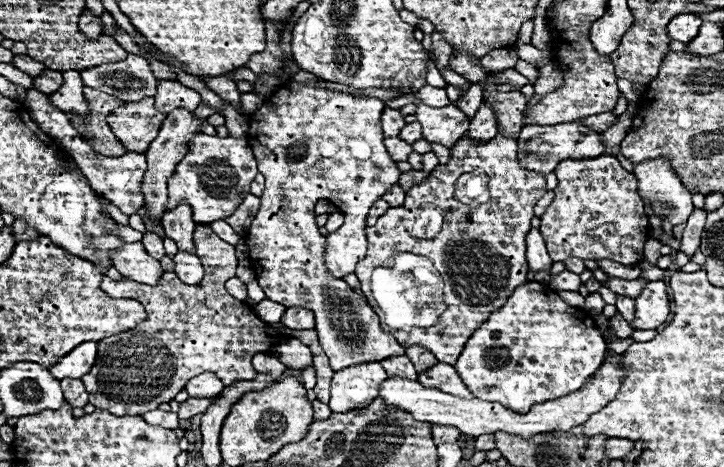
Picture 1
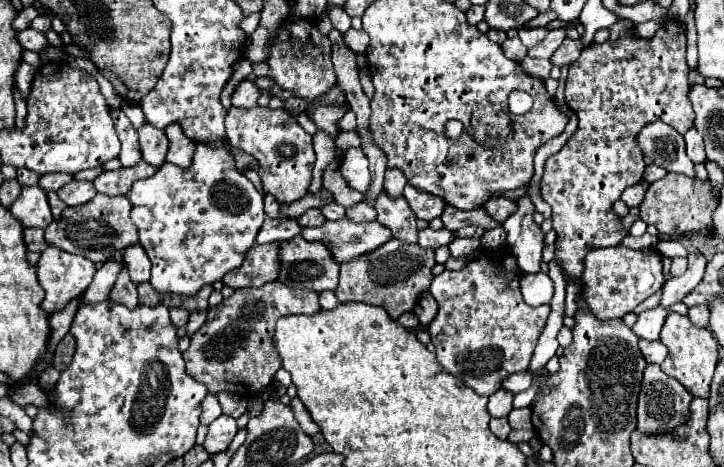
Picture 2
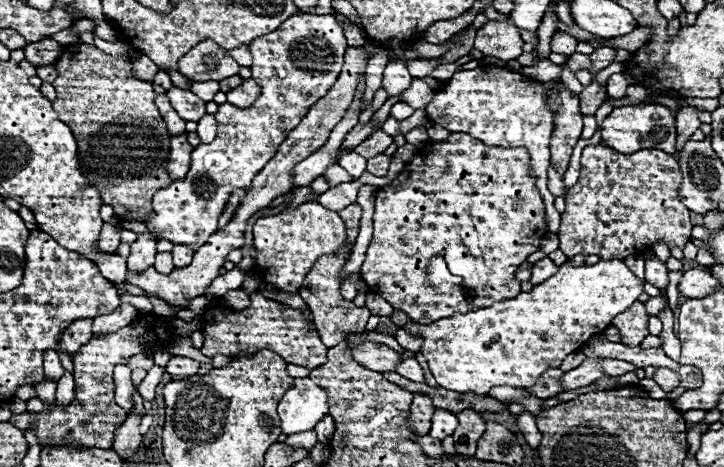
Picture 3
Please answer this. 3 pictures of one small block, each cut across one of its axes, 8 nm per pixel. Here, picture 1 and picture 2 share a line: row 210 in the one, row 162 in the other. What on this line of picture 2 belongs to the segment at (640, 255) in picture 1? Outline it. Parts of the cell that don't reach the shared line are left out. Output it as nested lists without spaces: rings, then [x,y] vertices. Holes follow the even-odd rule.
[[[620,20],[610,26],[610,38],[604,44],[590,44],[576,62],[570,64],[566,76],[564,98],[566,104],[578,116],[578,130],[566,142],[566,146],[552,154],[544,164],[544,174],[540,178],[540,196],[552,208],[552,226],[556,232],[556,254],[562,274],[566,278],[578,280],[582,276],[582,258],[594,248],[618,246],[630,232],[622,224],[622,218],[612,212],[612,204],[620,194],[642,180],[644,174],[644,154],[636,144],[636,136],[642,126],[662,120],[670,124],[678,134],[686,134],[694,126],[694,110],[688,100],[688,66],[686,66],[686,34],[684,28],[666,20],[652,40],[642,40],[630,20]]]

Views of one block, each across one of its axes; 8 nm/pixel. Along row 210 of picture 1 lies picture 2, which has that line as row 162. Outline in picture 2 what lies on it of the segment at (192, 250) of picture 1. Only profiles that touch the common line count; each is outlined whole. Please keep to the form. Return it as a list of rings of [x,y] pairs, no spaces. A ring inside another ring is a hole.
[[[170,124],[164,132],[170,140],[166,162],[176,164],[180,168],[190,166],[192,156],[194,156],[194,142],[190,142],[190,138],[186,138],[186,134],[182,134],[182,128],[178,124]]]

